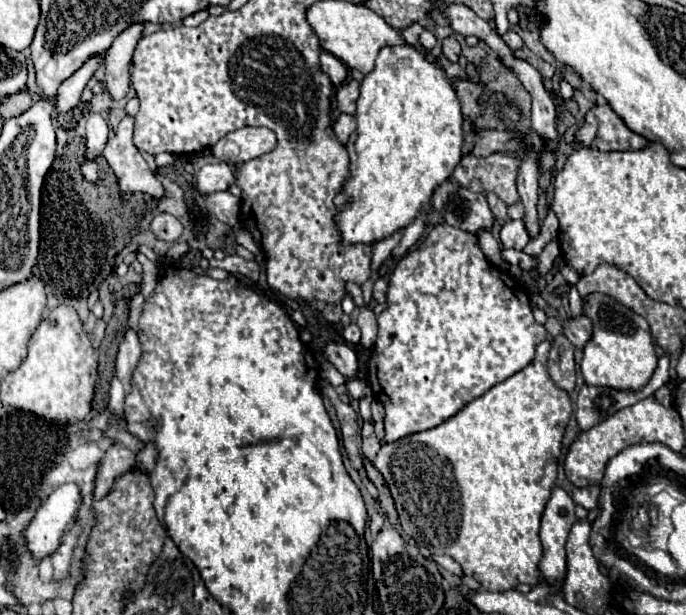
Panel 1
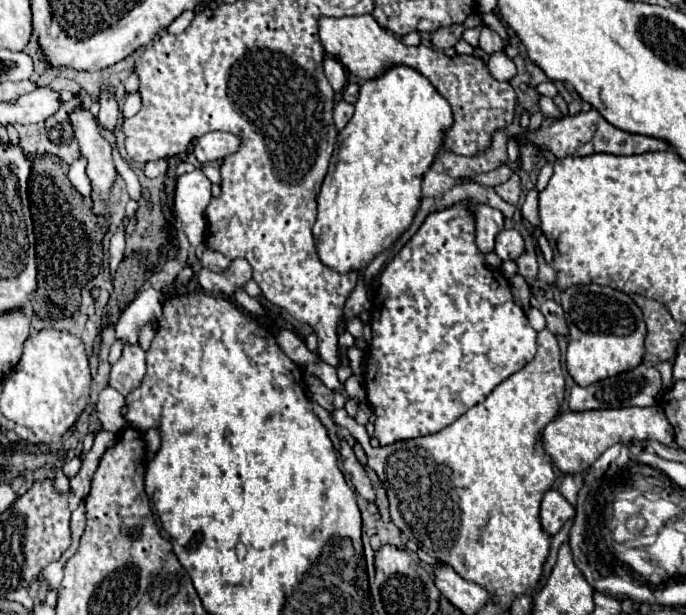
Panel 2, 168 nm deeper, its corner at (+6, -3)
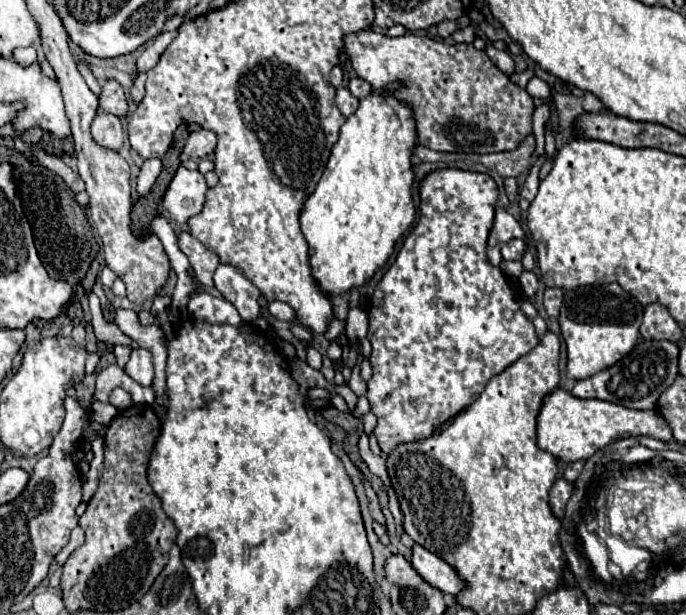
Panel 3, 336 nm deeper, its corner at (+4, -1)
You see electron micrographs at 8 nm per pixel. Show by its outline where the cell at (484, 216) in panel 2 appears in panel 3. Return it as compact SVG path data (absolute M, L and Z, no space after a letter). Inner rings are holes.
M495 207L495 223L493 229L489 233L489 243L487 243L487 257L491 261L491 265L499 265L501 263L501 245L505 245L511 239L523 239L525 233L521 229L521 225L517 223L517 219L505 211L503 207Z

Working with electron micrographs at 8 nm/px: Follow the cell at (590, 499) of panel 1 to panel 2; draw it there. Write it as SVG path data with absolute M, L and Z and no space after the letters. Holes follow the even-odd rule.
M577 473L575 475L567 475L567 477L563 479L559 491L561 491L561 495L563 495L571 505L575 505L575 503L577 503L577 493L579 493L579 489L581 489L582 485L582 474Z

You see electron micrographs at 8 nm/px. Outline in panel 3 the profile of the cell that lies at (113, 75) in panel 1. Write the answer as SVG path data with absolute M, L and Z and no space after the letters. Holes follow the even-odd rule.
M103 113L103 115L93 119L91 137L97 145L101 145L105 149L119 151L123 147L123 141L125 141L125 131L123 131L121 121L115 115Z

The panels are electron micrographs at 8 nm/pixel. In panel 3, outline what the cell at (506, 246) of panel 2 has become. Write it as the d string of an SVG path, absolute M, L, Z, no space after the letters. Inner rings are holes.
M511 239L501 247L503 259L523 259L525 253L525 241L523 239Z

